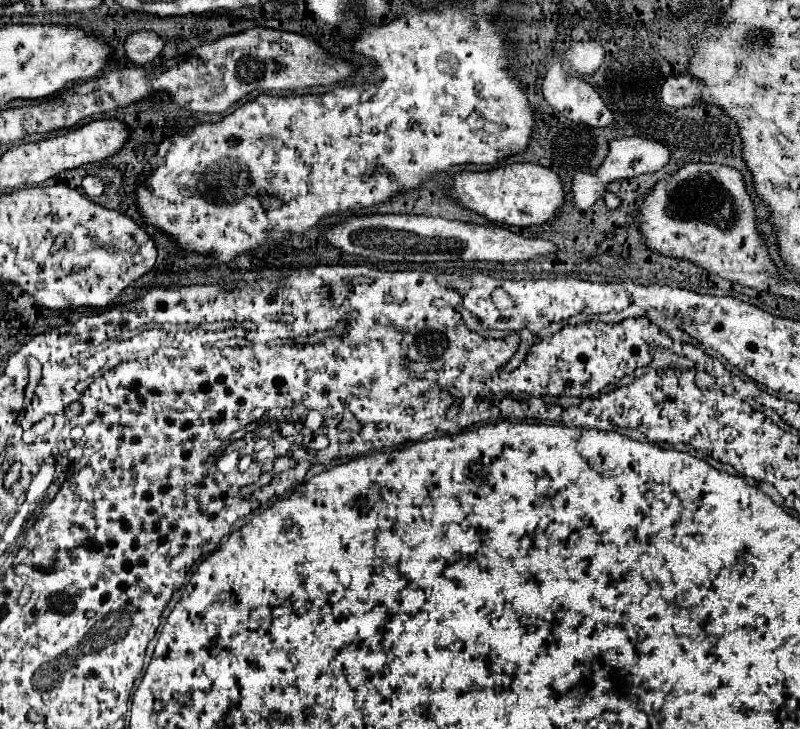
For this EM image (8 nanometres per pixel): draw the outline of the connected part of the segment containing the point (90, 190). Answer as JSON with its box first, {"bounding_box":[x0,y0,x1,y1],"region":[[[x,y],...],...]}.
{"bounding_box":[82,175,104,199],"region":[[[88,175],[88,177],[82,179],[82,187],[84,187],[84,193],[94,199],[94,197],[100,197],[102,195],[104,181],[100,177],[96,177],[96,175]]]}

